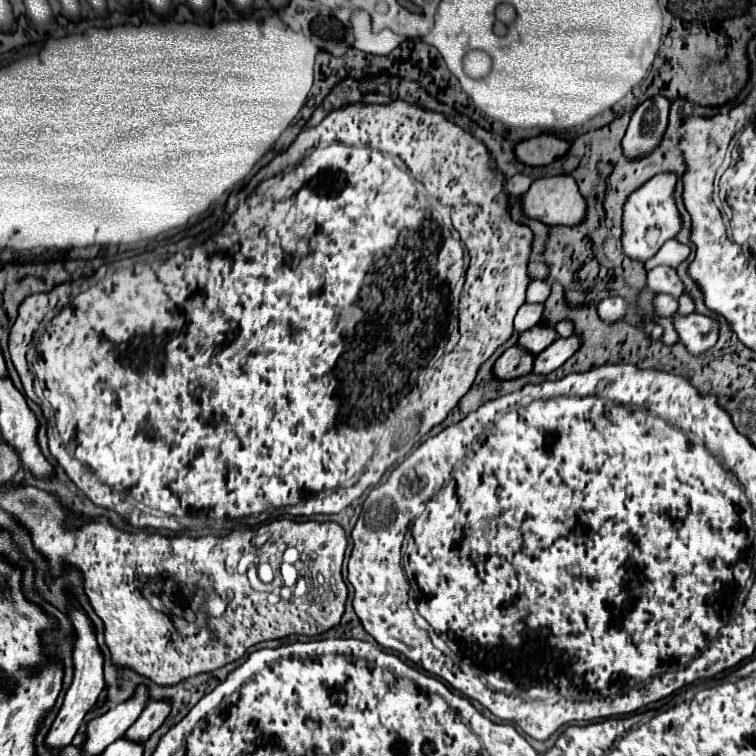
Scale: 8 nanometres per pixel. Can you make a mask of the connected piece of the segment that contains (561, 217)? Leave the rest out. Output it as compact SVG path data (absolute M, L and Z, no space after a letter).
M552 176L552 178L536 180L530 186L530 190L524 194L522 208L528 218L542 220L548 226L578 226L586 214L584 196L580 194L576 180L572 176Z

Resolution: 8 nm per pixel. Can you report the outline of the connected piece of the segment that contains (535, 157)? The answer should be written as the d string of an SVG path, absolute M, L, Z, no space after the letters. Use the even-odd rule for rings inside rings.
M536 136L516 146L516 156L528 166L546 166L570 150L570 142L556 136Z

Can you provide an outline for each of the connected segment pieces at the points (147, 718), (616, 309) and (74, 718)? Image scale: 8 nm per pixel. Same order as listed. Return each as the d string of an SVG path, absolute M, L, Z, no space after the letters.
M160 700L160 702L148 702L144 712L140 714L140 718L126 730L124 738L136 742L136 744L144 744L166 720L166 716L170 714L170 704L168 700Z
M610 296L610 298L604 298L600 304L598 304L598 316L600 320L608 322L608 324L614 324L618 320L624 318L628 310L628 304L624 298L620 296Z
M72 602L74 608L70 608L70 618L74 622L74 628L78 632L78 640L74 644L74 680L72 680L72 686L70 690L66 692L66 698L64 698L64 706L60 708L60 714L56 716L48 736L46 736L46 748L52 748L52 750L62 750L66 746L72 744L76 732L80 730L80 726L84 724L84 716L94 708L100 692L104 690L104 674L102 674L102 652L98 650L98 644L96 644L96 636L94 636L94 630L92 630L92 624L88 620L88 616L76 606L76 602Z

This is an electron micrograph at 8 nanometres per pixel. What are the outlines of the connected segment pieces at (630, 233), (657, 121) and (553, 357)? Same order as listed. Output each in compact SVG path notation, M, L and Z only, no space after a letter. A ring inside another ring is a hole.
M656 174L652 180L648 180L642 188L634 190L628 196L628 202L624 204L624 234L622 234L622 250L624 256L646 262L662 248L662 244L670 238L674 238L680 230L680 214L674 204L674 174Z
M660 94L644 100L634 110L628 132L622 140L622 148L628 158L640 158L660 144L660 138L668 124L668 110L670 102Z
M574 334L570 338L556 338L554 344L550 344L544 352L540 352L534 360L534 372L536 374L550 374L556 368L560 368L570 356L574 356L582 346L582 336Z

